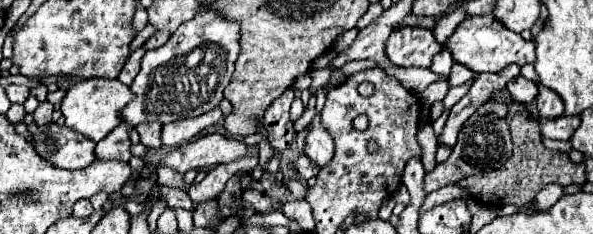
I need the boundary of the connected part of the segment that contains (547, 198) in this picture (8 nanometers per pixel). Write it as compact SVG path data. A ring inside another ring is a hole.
M547 184L537 196L535 196L535 202L537 202L537 210L547 210L549 206L553 206L559 196L563 196L563 188L557 186L557 184Z

